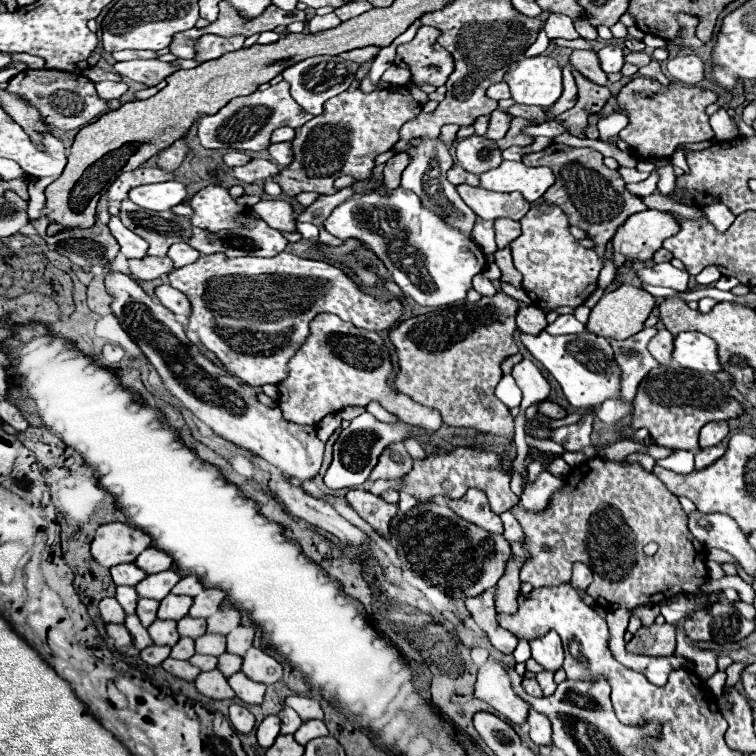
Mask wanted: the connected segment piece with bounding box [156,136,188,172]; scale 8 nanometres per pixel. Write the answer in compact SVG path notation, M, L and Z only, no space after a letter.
M184 136L182 140L174 142L174 146L162 150L162 152L158 154L156 164L158 164L158 168L162 168L162 170L166 170L166 172L174 172L174 170L184 162L186 154L188 154L188 142L186 142L186 136Z

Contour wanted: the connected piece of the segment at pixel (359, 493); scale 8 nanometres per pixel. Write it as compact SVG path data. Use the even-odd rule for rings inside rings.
M350 490L346 494L350 506L378 532L386 534L390 520L396 516L398 506L384 502L380 496L374 496L364 490Z

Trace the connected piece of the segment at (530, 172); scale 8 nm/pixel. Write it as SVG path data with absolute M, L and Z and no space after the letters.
M504 160L498 168L480 174L480 186L492 192L522 192L528 202L536 202L552 186L554 174L546 166L526 166Z

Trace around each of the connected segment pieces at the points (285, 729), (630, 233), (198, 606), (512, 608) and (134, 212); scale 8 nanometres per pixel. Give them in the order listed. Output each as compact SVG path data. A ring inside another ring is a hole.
M288 706L282 708L280 720L282 720L282 734L294 734L300 728L300 724L302 724L300 716L292 708L288 708Z
M646 210L630 216L612 238L616 264L622 266L632 260L652 260L652 254L662 248L662 242L678 230L680 224L668 212Z
M210 588L210 590L202 590L196 598L194 604L190 608L190 616L192 618L208 618L212 616L212 612L216 612L220 608L220 604L224 602L224 592L218 588Z
M518 542L512 544L512 558L506 564L504 576L496 584L496 612L500 614L514 614L518 610L518 596L520 596L520 570L528 562L526 548L520 546Z
M130 198L120 202L118 216L126 228L132 228L132 232L148 240L148 256L166 256L166 250L172 244L188 242L192 236L190 220L184 216L176 216L170 210L150 212L130 202Z

